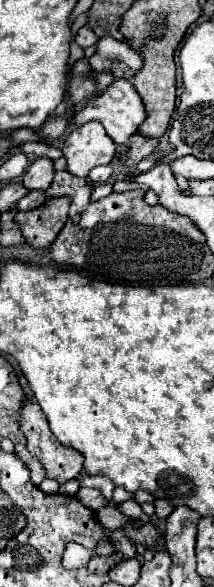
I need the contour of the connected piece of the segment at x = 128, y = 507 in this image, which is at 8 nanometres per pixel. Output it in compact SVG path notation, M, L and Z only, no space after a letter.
M128 499L128 501L124 501L124 503L118 503L118 509L124 513L124 515L128 515L128 517L138 517L138 519L142 519L142 521L148 521L150 517L140 509L140 505L134 501L134 499Z

